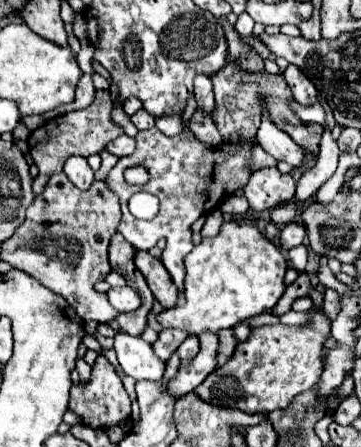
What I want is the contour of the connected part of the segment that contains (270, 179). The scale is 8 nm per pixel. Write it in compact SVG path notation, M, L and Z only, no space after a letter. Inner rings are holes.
M265 167L253 171L245 185L245 197L253 211L273 209L275 205L287 203L295 197L295 179L279 173L277 167Z

